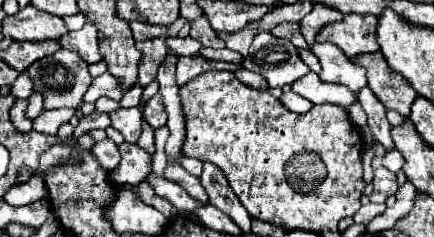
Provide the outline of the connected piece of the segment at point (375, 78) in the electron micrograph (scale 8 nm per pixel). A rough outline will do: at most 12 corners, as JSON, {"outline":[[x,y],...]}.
{"outline":[[383,53],[353,61],[387,109],[409,117],[417,93],[389,69]]}

